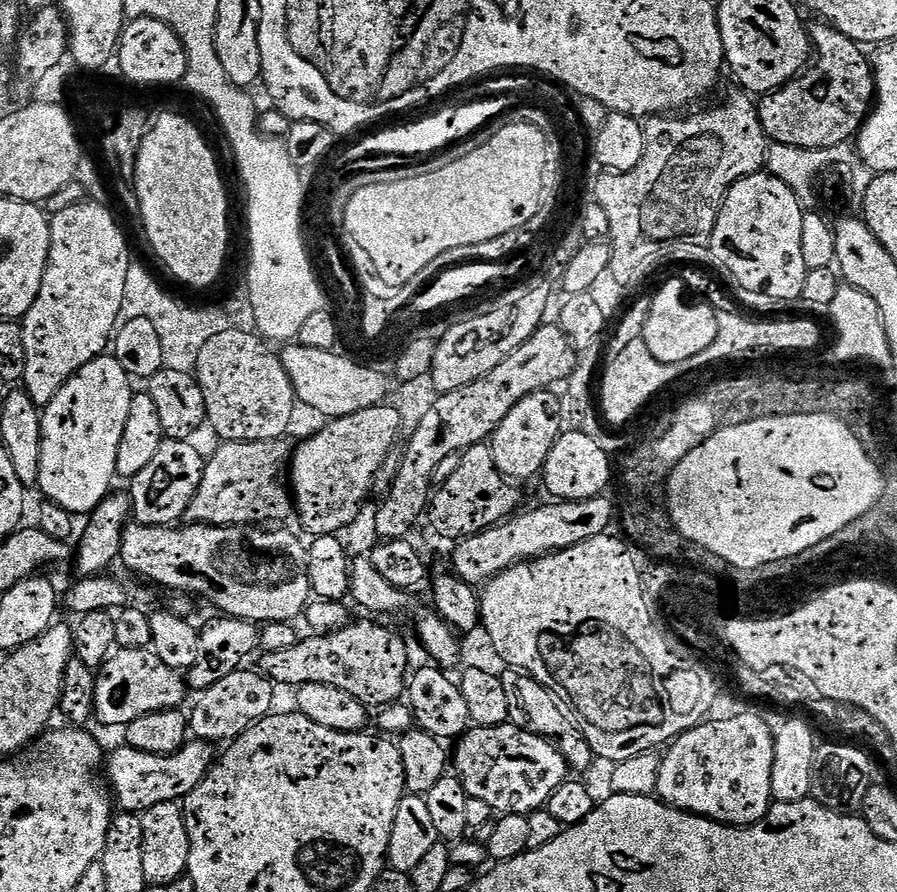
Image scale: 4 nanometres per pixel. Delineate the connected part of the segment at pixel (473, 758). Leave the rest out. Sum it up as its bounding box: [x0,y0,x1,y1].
[454,726,570,817]

